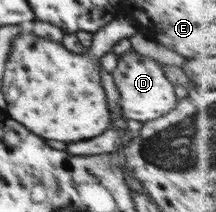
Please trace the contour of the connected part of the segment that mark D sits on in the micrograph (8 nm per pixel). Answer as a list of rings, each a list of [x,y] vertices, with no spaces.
[[[135,50],[119,57],[112,76],[120,93],[121,113],[134,127],[169,113],[178,104],[181,92],[168,80],[164,64],[135,53]]]

